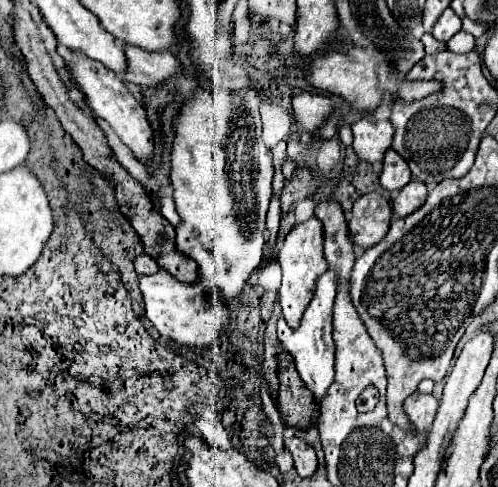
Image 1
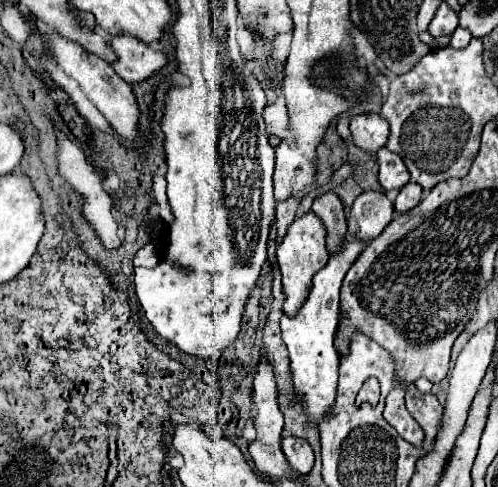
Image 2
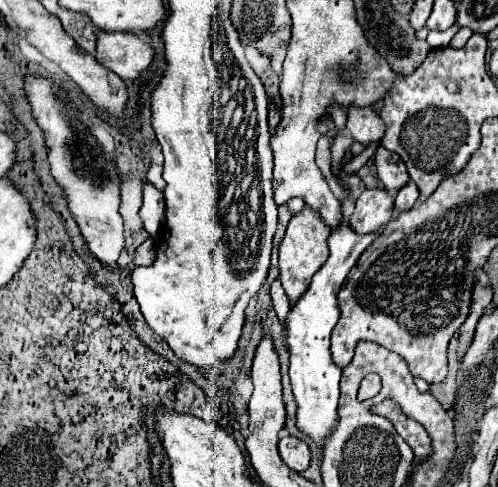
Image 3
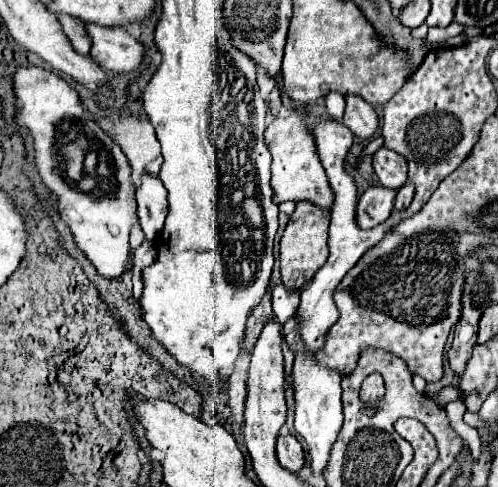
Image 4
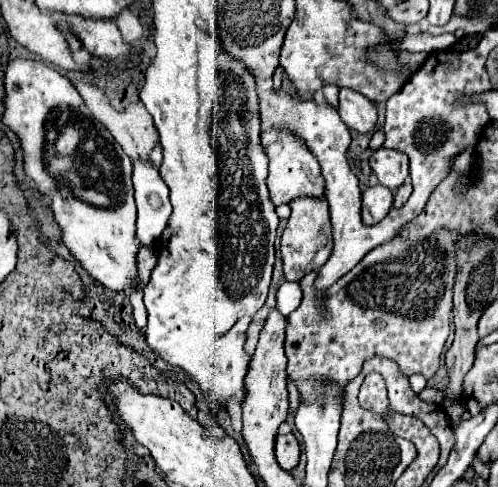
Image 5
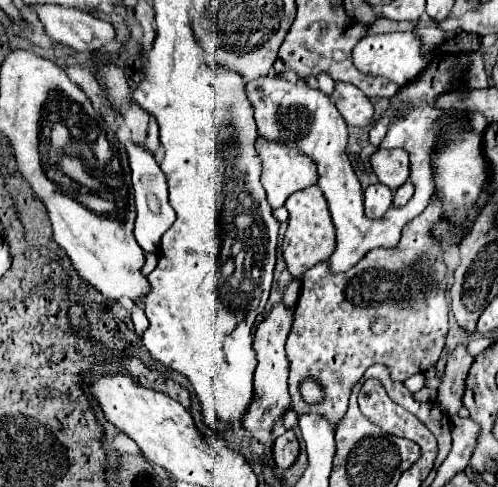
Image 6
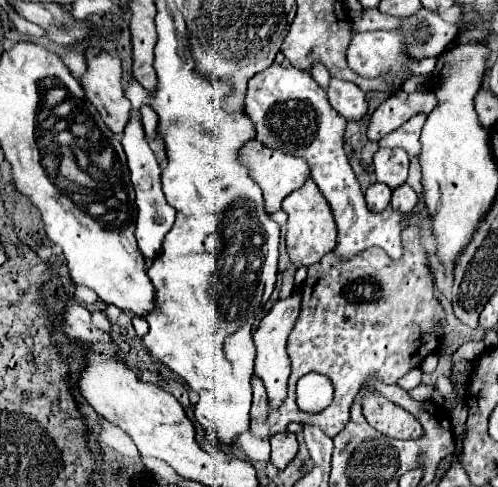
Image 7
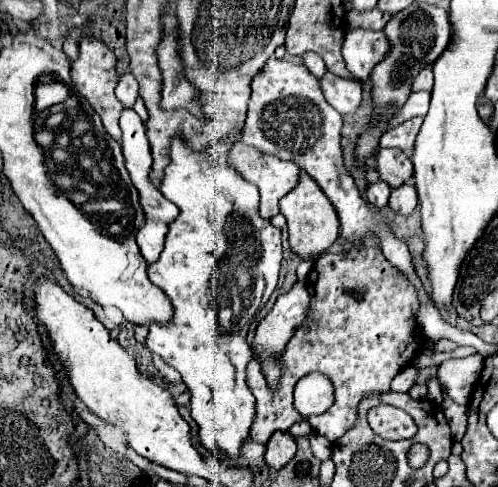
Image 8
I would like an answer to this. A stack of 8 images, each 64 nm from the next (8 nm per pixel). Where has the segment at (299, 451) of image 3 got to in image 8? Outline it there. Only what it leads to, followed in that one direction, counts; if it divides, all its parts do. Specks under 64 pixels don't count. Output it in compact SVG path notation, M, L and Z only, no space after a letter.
M274 432L266 448L266 464L274 470L284 468L296 454L296 442L290 432Z

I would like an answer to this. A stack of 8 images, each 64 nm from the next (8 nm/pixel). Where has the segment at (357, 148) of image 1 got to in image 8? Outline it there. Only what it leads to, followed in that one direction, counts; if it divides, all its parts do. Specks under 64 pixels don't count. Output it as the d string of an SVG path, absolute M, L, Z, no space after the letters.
M326 72L320 80L320 86L326 96L326 102L340 114L354 114L362 104L362 86L356 80L340 78L332 72Z

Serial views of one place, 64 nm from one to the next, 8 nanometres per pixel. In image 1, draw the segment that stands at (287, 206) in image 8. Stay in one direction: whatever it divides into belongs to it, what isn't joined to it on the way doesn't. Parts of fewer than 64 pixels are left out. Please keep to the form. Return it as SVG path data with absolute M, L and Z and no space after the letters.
M310 218L304 224L298 224L292 228L292 232L286 236L284 246L280 248L278 262L282 266L282 286L278 292L278 302L284 312L284 320L290 324L290 328L300 326L300 316L304 314L304 308L312 300L312 292L316 290L316 280L320 278L320 272L328 270L328 262L322 254L322 222L318 218Z

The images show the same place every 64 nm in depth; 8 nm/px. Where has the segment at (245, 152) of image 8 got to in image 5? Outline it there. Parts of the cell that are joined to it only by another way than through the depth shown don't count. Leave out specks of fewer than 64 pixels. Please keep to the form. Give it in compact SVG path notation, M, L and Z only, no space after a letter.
M270 128L268 132L262 132L262 146L270 158L270 174L268 174L268 190L270 190L270 200L280 206L288 204L294 198L300 196L314 196L322 198L324 196L324 178L320 172L318 160L292 136L292 132L284 132L284 128Z

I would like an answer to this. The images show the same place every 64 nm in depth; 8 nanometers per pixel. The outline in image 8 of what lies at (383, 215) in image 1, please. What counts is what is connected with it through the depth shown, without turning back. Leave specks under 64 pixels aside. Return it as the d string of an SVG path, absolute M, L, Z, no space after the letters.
M376 182L376 184L370 184L368 190L366 190L366 200L376 206L378 210L386 208L388 206L388 198L390 198L390 186L386 182Z

